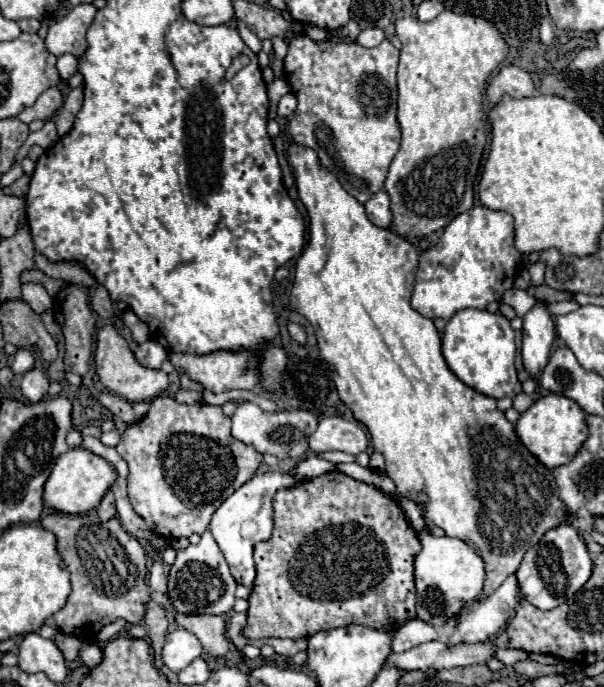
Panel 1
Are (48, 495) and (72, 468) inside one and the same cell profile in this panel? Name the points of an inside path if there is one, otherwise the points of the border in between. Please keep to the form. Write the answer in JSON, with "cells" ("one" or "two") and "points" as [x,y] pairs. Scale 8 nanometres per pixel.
{"cells":"one","points":[[69,490]]}

